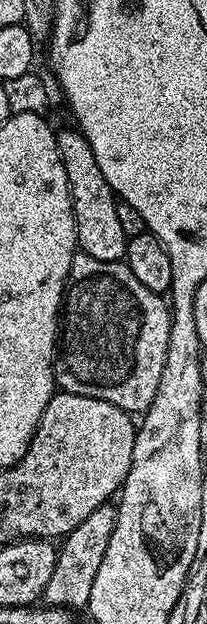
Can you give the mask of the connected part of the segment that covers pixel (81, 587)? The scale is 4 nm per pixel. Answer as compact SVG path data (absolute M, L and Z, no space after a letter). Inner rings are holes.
M105 505L94 509L94 513L90 513L90 517L82 521L82 525L78 525L78 529L63 536L54 565L54 577L50 577L50 585L46 585L42 596L47 606L87 608L90 601L90 588L94 586L94 577L98 573L98 565L102 565L102 557L106 557L106 545L110 545L115 524L116 507Z

